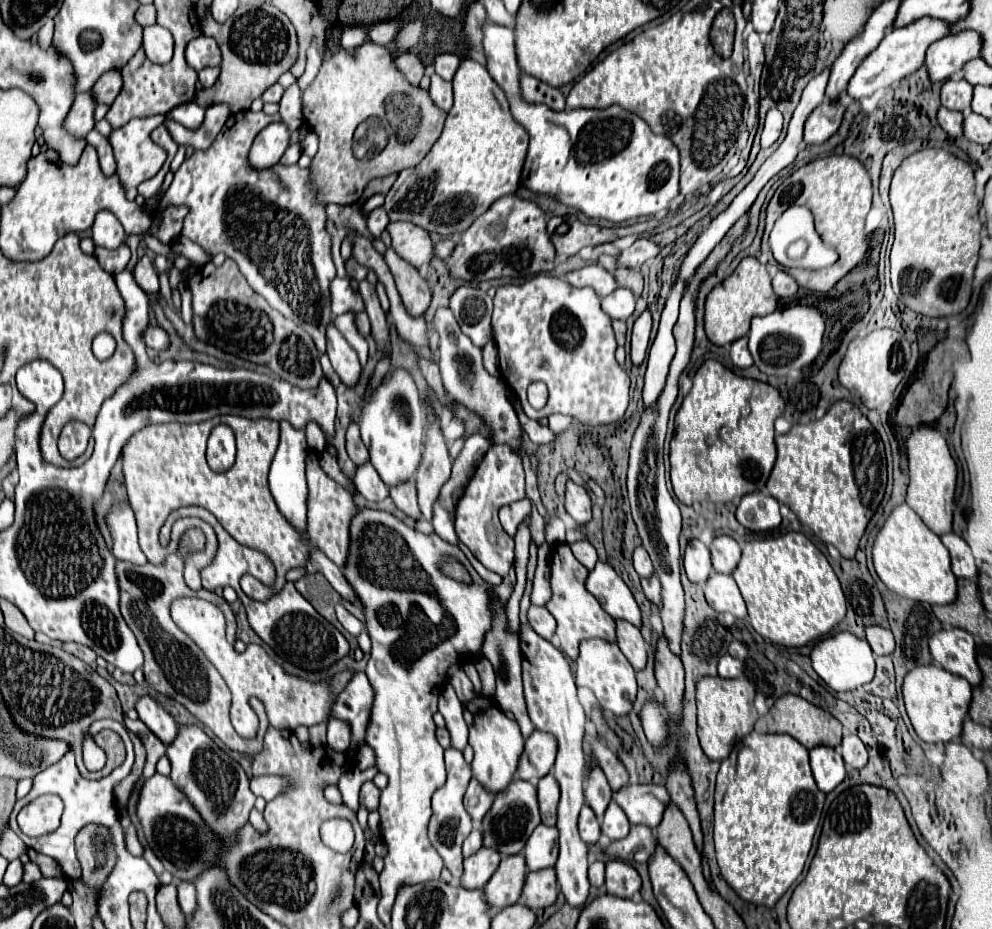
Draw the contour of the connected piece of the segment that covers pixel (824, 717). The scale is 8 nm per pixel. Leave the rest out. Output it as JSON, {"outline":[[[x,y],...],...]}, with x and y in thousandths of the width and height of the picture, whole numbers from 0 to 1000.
{"outline":[[[790,747],[788,751],[784,751],[780,756],[780,760],[776,762],[776,766],[764,775],[762,788],[796,790],[815,807],[819,807],[821,803],[827,803],[827,801],[833,801],[837,805],[845,805],[849,799],[849,779],[839,769],[835,769],[833,764],[829,764],[829,762],[825,762],[825,760],[817,758],[815,753],[800,749],[800,747]]]}

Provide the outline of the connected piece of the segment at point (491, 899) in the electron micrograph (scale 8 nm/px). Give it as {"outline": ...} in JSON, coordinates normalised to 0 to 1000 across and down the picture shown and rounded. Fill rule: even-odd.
{"outline":[[[528,919],[510,921],[506,924],[502,936],[490,952],[490,969],[496,975],[496,980],[506,980],[510,975],[516,975],[524,969],[526,962],[526,949],[530,947],[530,926]]]}

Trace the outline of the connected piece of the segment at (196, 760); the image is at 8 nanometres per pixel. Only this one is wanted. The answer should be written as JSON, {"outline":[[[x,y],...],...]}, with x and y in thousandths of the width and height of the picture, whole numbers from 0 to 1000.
{"outline":[[[179,781],[179,792],[169,803],[167,814],[173,820],[173,842],[190,857],[190,861],[198,868],[204,881],[220,896],[236,896],[250,885],[250,876],[256,870],[258,857],[252,850],[252,837],[246,827],[232,816],[224,805],[216,801],[216,797],[202,781]]]}

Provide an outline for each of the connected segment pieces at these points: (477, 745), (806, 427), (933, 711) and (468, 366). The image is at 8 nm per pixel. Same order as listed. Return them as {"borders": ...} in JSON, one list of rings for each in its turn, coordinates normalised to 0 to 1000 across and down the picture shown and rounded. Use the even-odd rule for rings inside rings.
{"borders":[[[[472,713],[468,717],[470,728],[476,732],[478,741],[480,741],[480,749],[468,758],[468,775],[474,784],[474,803],[478,805],[478,818],[476,818],[476,835],[486,842],[486,846],[490,846],[490,850],[494,850],[496,855],[506,853],[518,837],[522,831],[522,816],[526,814],[526,803],[528,803],[528,794],[526,788],[522,786],[522,779],[514,773],[508,771],[508,766],[502,762],[502,758],[498,756],[498,751],[490,751],[484,745],[484,730],[482,723],[478,719],[476,713]]],[[[847,431],[837,437],[827,454],[821,452],[815,456],[800,456],[794,467],[782,469],[782,480],[784,495],[772,519],[774,530],[784,540],[792,543],[808,564],[817,566],[829,583],[845,590],[851,601],[861,601],[873,564],[889,540],[893,525],[893,497],[885,491],[885,469],[875,450],[867,446],[861,435]]],[[[944,715],[923,717],[917,721],[909,736],[909,749],[913,758],[915,773],[923,786],[923,790],[931,799],[958,799],[968,792],[970,775],[976,766],[976,758],[980,751],[980,738],[974,730],[954,723]]],[[[442,332],[438,340],[438,351],[444,360],[444,370],[442,370],[442,383],[444,383],[444,400],[446,400],[446,411],[452,420],[452,424],[466,437],[474,439],[476,443],[484,446],[490,450],[490,454],[496,461],[496,471],[500,478],[512,478],[516,484],[524,484],[526,474],[524,474],[524,454],[520,450],[520,443],[516,435],[512,433],[510,426],[510,413],[506,409],[496,409],[496,405],[488,398],[486,394],[486,379],[480,375],[472,362],[464,357],[464,351],[460,342],[456,340],[454,332]]]]}

